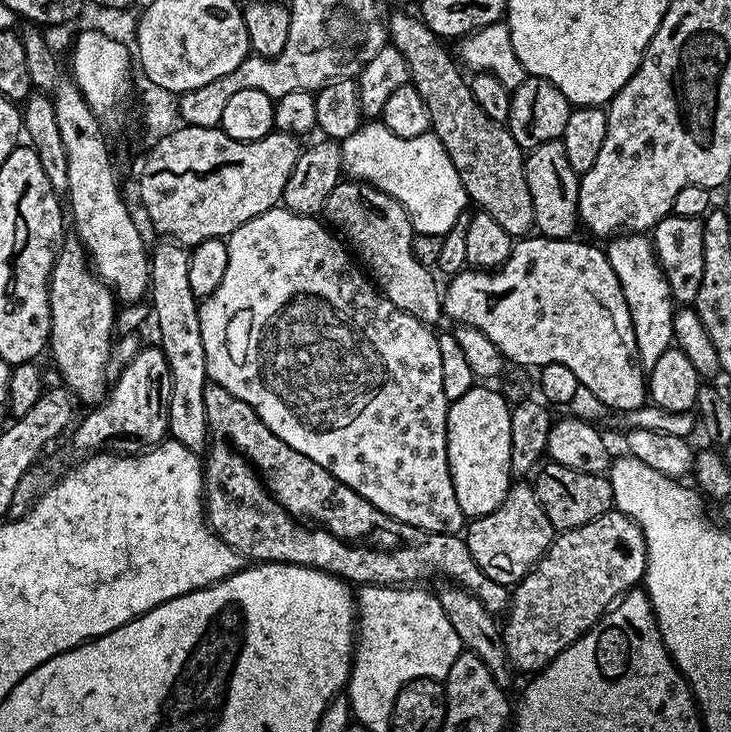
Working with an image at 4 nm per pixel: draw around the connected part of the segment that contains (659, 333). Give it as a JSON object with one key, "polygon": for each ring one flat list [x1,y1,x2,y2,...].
{"polygon":[[620,234,607,241,606,264,614,270,618,286,622,286,622,294,630,310,630,322,634,326,636,354,640,366,645,370,652,368,654,362,658,362,658,358,662,358,665,350,674,344,672,338,674,301,670,286,656,257,656,249,653,248,647,235]]}

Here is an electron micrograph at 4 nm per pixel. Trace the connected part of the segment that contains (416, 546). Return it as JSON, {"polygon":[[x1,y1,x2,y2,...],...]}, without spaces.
{"polygon":[[214,383,204,386,206,422,210,443,206,449,204,469,204,515,208,527,226,546,252,562,301,564,331,572,356,586,382,584,412,586,427,576,444,576,445,581,458,584,480,600,488,612,500,614,508,607,510,592,505,585,482,574,478,562,468,549,463,535,450,532,427,532,418,526,398,522,378,510,362,494,335,480,318,462,298,454,282,438,278,438,258,418,258,414,242,398,234,398,230,390]]}

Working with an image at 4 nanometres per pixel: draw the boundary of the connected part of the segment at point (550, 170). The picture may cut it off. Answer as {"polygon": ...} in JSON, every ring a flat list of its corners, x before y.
{"polygon":[[563,139,542,142,525,155,526,186,530,186,530,198,534,201,535,231,551,240,567,240,577,235,578,190,581,173,570,166,566,159]]}

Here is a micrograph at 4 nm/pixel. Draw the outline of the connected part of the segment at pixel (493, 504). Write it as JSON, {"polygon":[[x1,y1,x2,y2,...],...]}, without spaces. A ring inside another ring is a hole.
{"polygon":[[476,386,448,405,448,465,454,494,465,517,490,514,506,498,513,479,510,468,512,408,495,387]]}

